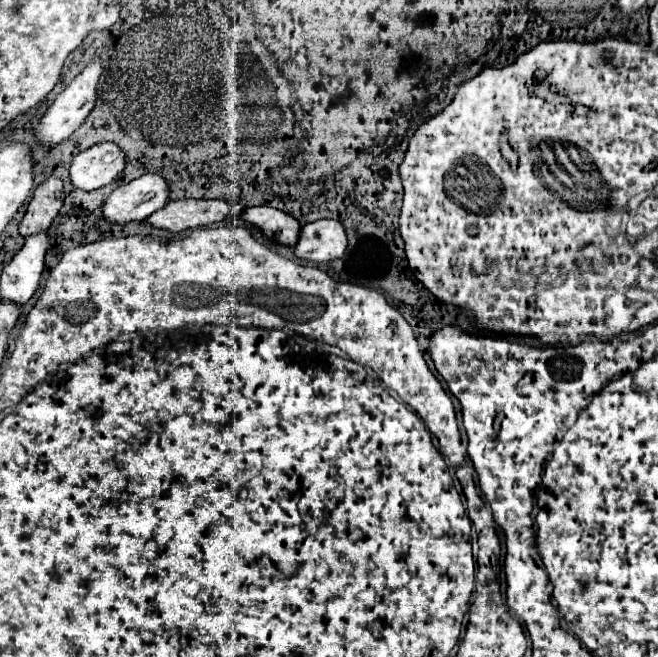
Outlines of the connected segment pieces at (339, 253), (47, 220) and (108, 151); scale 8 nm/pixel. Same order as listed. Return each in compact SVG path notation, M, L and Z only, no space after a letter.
M320 219L302 227L300 241L294 247L298 259L330 263L344 257L348 249L346 229L338 219Z
M48 177L44 183L40 183L34 191L34 197L26 209L26 215L20 223L20 235L28 237L42 229L48 229L58 215L60 207L64 203L64 187L62 179Z
M96 143L90 149L78 153L70 165L70 177L74 187L92 191L116 181L126 167L126 153L110 143Z

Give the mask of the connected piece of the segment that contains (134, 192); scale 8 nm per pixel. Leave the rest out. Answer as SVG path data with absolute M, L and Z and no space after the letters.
M146 173L128 185L116 187L104 203L104 219L112 223L144 221L170 201L170 185L158 173Z

